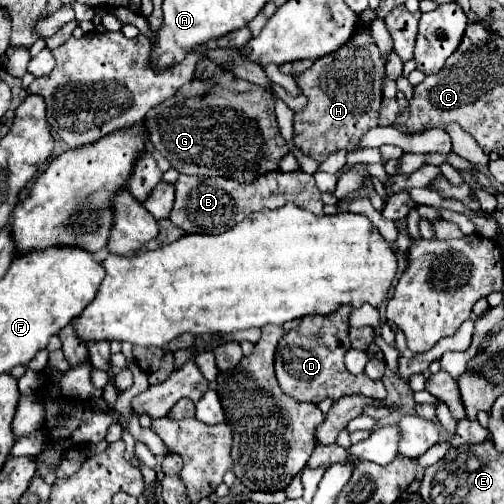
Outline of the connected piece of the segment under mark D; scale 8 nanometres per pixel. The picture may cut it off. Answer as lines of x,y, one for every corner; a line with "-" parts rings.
340,307
332,315
304,317
298,327
290,329
276,349
276,377
282,391
298,401
320,403
326,397
340,399
344,395
366,395
384,399
386,389
382,381
372,381
364,373
352,375
344,367
344,355
350,349
348,317
352,307

